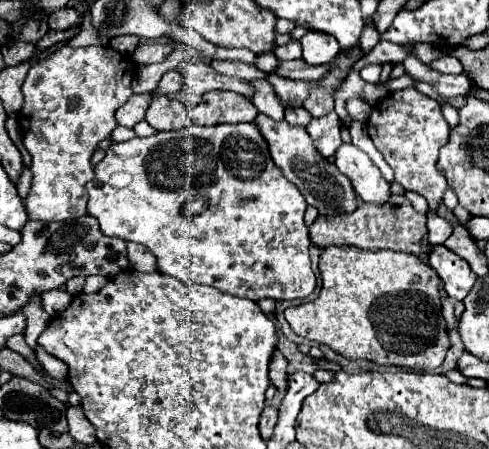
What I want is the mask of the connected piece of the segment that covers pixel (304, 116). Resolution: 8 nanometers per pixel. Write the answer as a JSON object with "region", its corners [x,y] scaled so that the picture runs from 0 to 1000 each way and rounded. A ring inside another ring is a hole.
{"region":[[[589,238],[581,247],[581,256],[585,256],[581,265],[593,278],[618,278],[618,283],[626,283],[634,274],[634,265],[638,265],[638,256],[630,256],[630,247],[622,238]]]}

